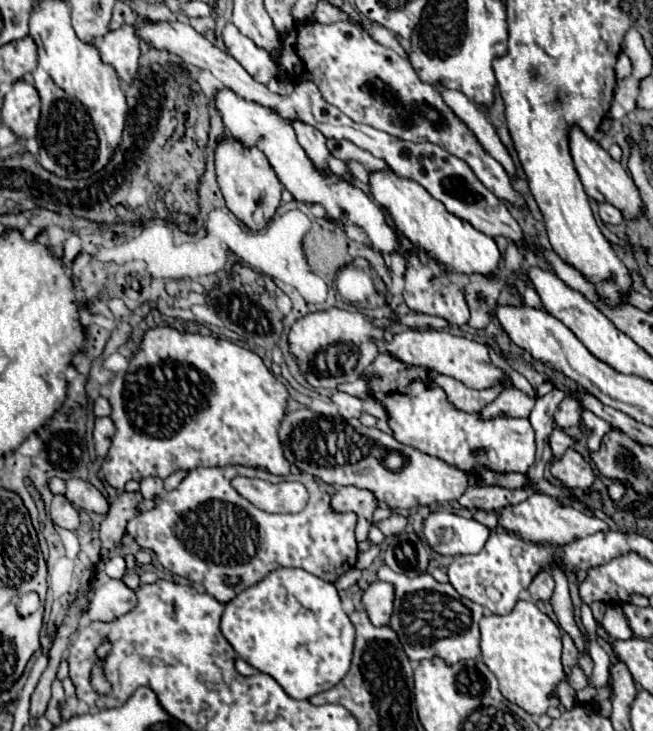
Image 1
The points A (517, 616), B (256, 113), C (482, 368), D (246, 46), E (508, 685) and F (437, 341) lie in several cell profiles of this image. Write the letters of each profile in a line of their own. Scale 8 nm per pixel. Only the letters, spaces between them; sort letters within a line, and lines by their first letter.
A E
B
C F
D

